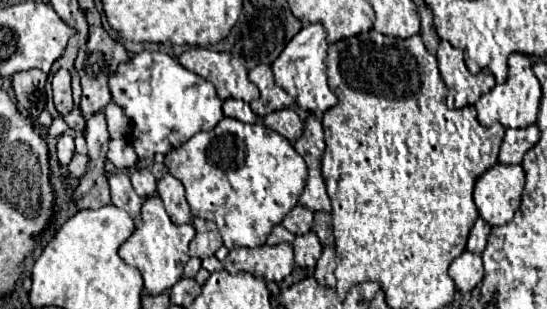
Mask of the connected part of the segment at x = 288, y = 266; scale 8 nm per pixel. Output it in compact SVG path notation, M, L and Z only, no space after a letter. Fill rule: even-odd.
M286 242L276 246L264 244L258 248L232 248L222 260L222 266L230 274L244 270L254 276L262 276L266 282L280 282L294 268L294 254L292 246Z

